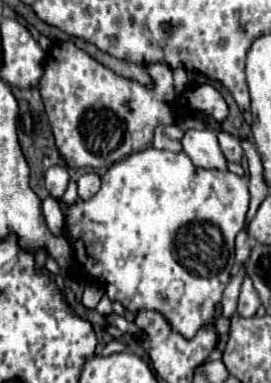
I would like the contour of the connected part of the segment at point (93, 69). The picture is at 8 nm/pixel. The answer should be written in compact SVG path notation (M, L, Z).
M69 40L55 44L47 52L45 74L39 90L49 124L53 128L57 150L67 166L107 168L121 158L147 148L153 140L153 130L159 124L169 126L181 116L203 112L219 124L229 116L227 102L211 84L187 88L185 92L177 94L169 66L155 62L145 64L145 68L151 76L153 88L115 74Z

